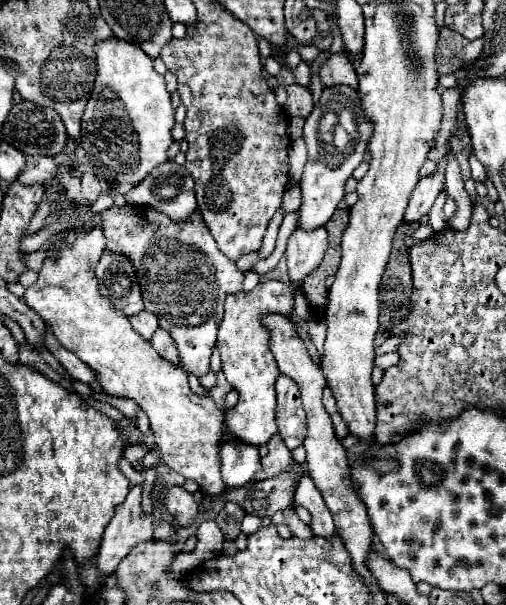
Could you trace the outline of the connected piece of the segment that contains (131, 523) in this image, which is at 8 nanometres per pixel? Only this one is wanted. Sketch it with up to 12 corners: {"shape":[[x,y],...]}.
{"shape":[[134,486],[104,530],[100,584],[130,548],[152,540],[142,486]]}

